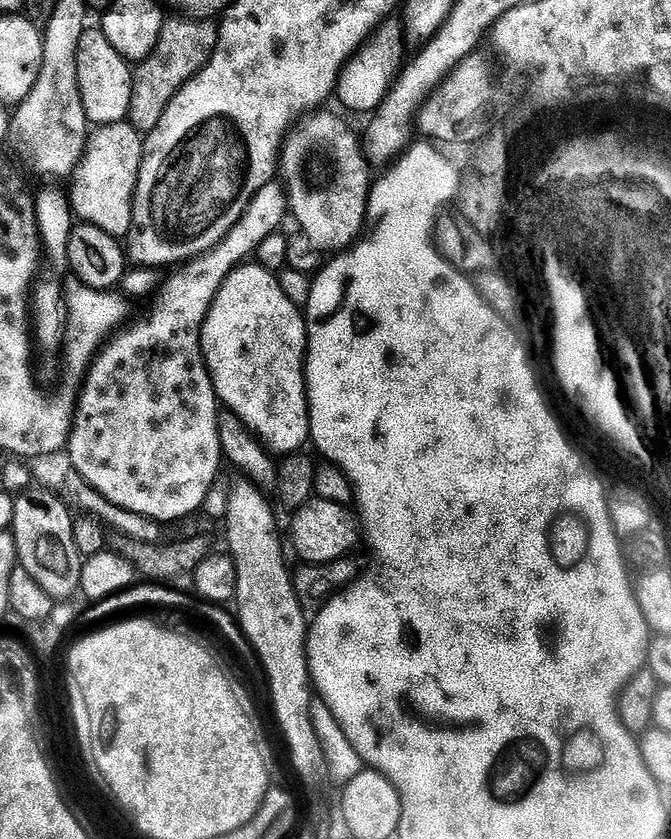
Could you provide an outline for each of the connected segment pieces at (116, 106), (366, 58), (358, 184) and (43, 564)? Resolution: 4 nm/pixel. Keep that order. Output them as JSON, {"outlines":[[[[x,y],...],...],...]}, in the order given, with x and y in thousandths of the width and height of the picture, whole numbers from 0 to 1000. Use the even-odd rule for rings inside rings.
{"outlines":[[[[127,37],[119,46],[116,62],[116,98],[119,99],[119,116],[133,144],[148,150],[179,150],[192,142],[197,131],[197,92],[198,82],[192,73],[185,72],[164,55],[154,37]]],[[[580,21],[554,39],[542,56],[513,77],[513,85],[507,87],[498,111],[499,118],[507,118],[505,128],[520,129],[525,133],[559,135],[584,108],[590,92],[596,89],[604,75],[602,33],[590,21]]],[[[435,210],[435,225],[426,230],[434,256],[440,257],[458,286],[474,298],[487,303],[510,300],[522,296],[541,278],[539,269],[547,263],[548,235],[551,219],[542,215],[531,215],[525,221],[513,222],[507,229],[487,232],[459,232],[453,229],[453,219]]],[[[51,582],[24,591],[21,622],[15,631],[22,641],[28,676],[36,677],[83,718],[109,714],[119,702],[125,667],[110,645],[109,627],[113,620],[106,610],[103,602],[89,592]]]]}

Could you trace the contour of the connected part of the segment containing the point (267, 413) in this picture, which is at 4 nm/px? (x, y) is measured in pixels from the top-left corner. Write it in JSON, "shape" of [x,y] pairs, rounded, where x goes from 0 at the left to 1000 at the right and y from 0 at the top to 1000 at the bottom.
{"shape":[[[380,312],[365,313],[328,343],[298,396],[304,434],[316,447],[326,480],[368,508],[407,541],[441,541],[462,524],[459,509],[459,387],[452,371],[420,346],[416,333]]]}

